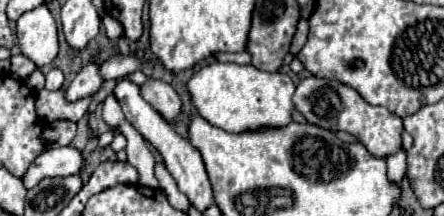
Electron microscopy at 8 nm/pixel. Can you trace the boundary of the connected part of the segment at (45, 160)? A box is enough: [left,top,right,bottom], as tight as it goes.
[24,146,84,190]

